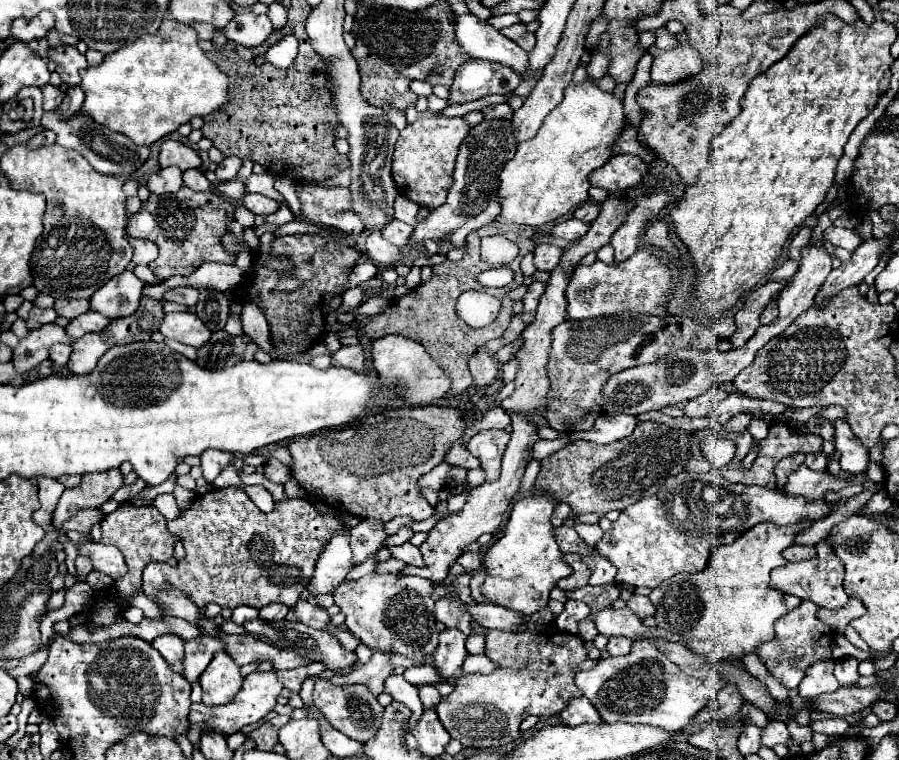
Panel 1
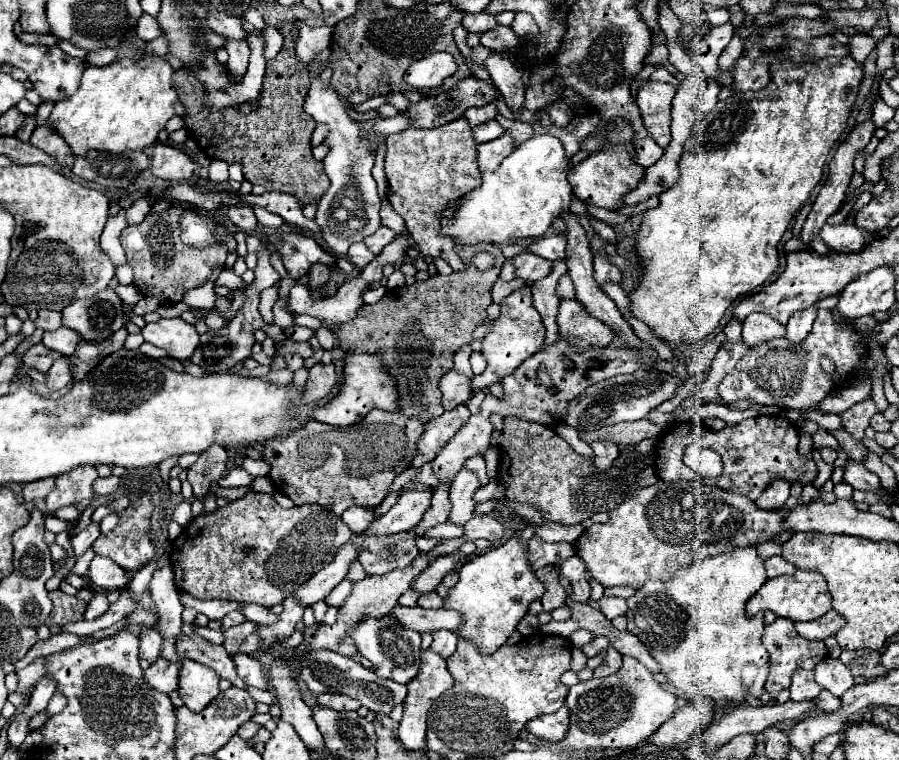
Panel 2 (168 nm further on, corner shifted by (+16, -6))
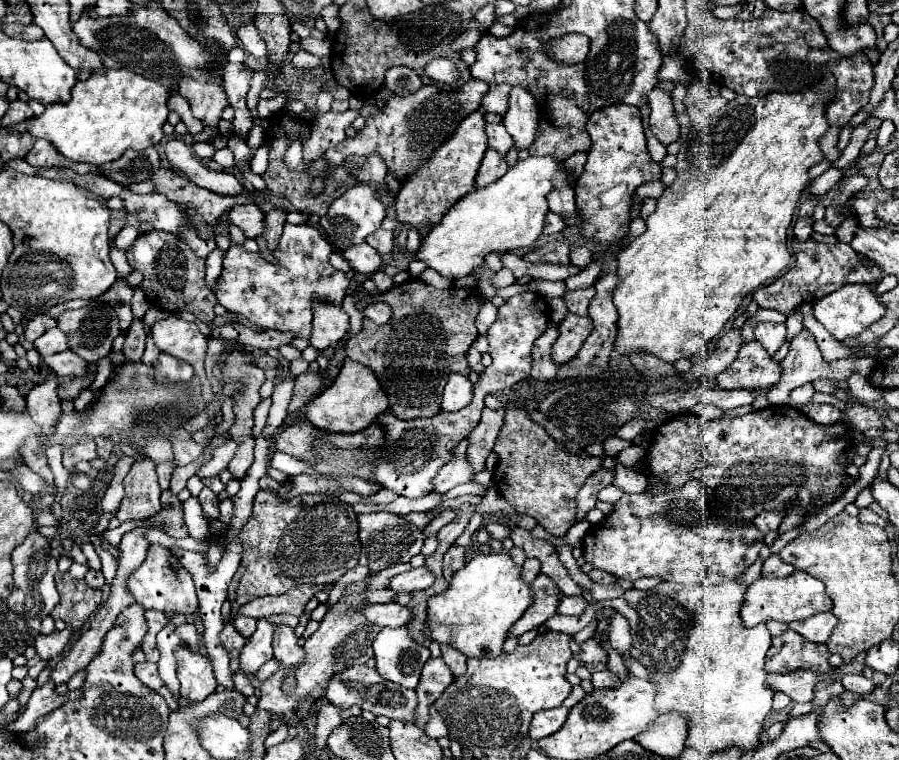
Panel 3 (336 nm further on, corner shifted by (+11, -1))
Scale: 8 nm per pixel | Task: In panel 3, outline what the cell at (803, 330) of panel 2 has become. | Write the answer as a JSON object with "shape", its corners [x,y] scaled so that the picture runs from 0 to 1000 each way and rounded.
{"shape":[[[893,434],[889,442],[882,445],[880,461],[878,461],[875,471],[869,476],[869,484],[871,484],[869,500],[862,508],[858,508],[858,513],[853,516],[853,526],[860,534],[878,532],[880,513],[884,513],[884,511],[889,511],[889,508],[893,508],[898,503],[904,503],[909,497],[922,497],[922,500],[927,500],[927,503],[933,505],[933,503],[942,503],[942,497],[949,495],[949,492],[958,492],[958,495],[964,497],[971,489],[973,479],[976,479],[976,474],[973,471],[967,471],[967,468],[953,468],[953,471],[947,468],[947,471],[938,471],[938,476],[915,476],[913,461],[911,461],[904,439],[900,434]]]}

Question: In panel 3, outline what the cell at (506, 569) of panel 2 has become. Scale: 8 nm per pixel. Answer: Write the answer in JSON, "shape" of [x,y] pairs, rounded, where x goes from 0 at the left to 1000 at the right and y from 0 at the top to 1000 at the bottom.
{"shape":[[[564,726],[557,729],[542,729],[542,732],[528,732],[522,737],[513,750],[508,750],[499,766],[499,774],[493,782],[486,782],[477,789],[475,800],[475,818],[473,834],[477,834],[479,842],[488,847],[499,847],[519,866],[548,866],[557,861],[557,850],[564,839],[564,829],[584,808],[584,803],[593,792],[593,782],[588,776],[588,768],[584,768],[577,758],[580,745],[571,742],[568,732]]]}

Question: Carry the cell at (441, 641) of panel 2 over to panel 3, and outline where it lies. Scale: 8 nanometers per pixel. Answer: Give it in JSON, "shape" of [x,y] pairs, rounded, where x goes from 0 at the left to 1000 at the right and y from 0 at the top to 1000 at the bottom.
{"shape":[[[491,850],[491,866],[495,868],[495,874],[502,879],[502,884],[504,884],[504,892],[511,892],[513,887],[517,887],[517,882],[519,882],[519,874],[517,874],[517,863],[511,858],[511,855],[506,855],[506,853],[502,853],[502,850]]]}

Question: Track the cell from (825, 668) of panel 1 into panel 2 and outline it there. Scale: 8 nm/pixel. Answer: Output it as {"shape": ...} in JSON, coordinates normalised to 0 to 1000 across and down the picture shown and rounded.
{"shape":[[[888,880],[881,888],[881,901],[879,901],[879,920],[881,922],[899,922],[908,920],[912,914],[914,904],[905,896],[905,883]]]}

